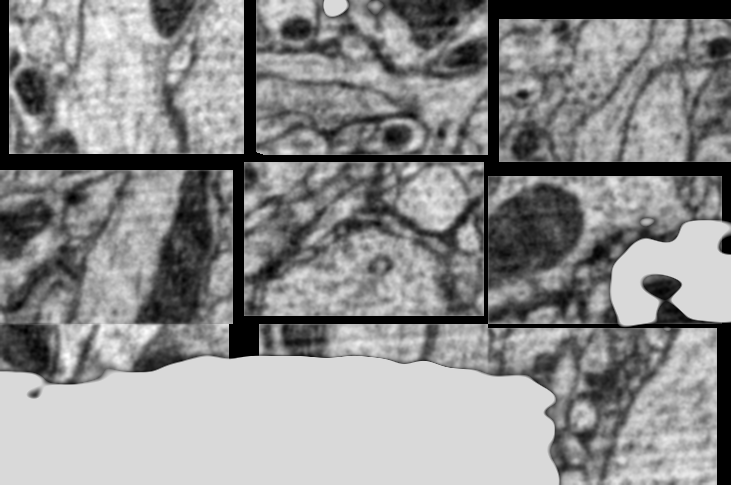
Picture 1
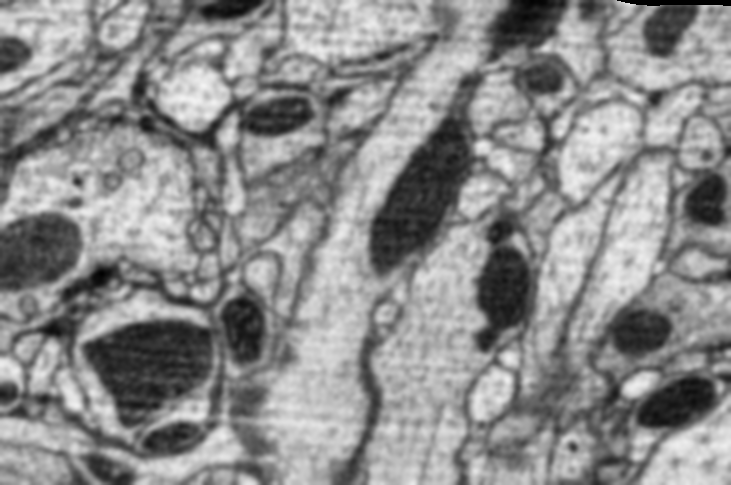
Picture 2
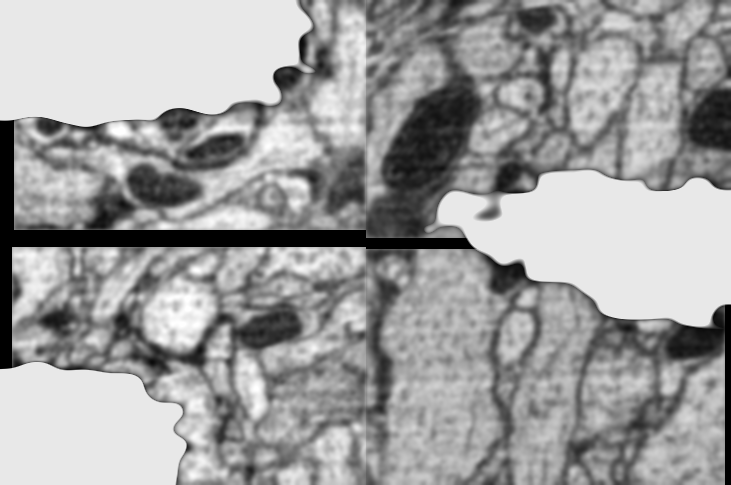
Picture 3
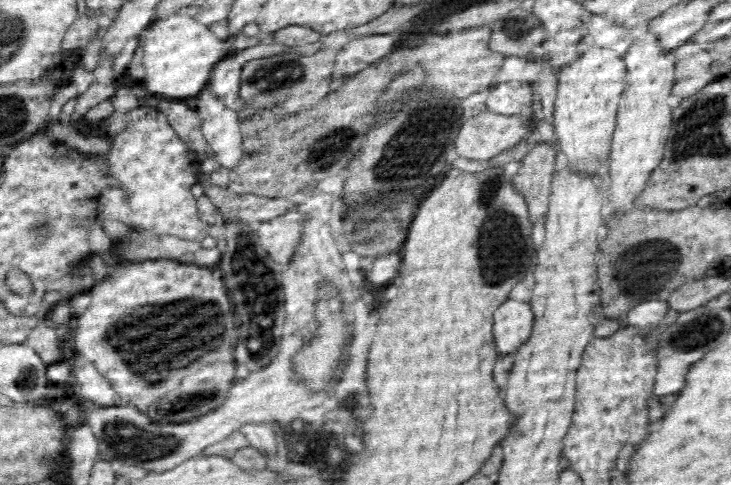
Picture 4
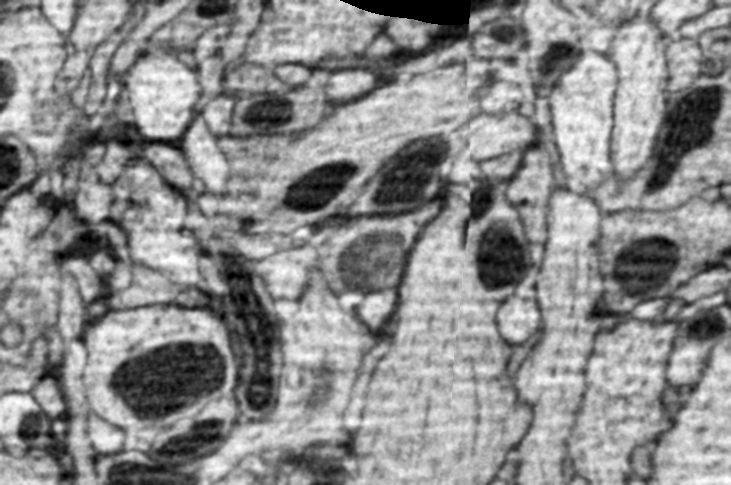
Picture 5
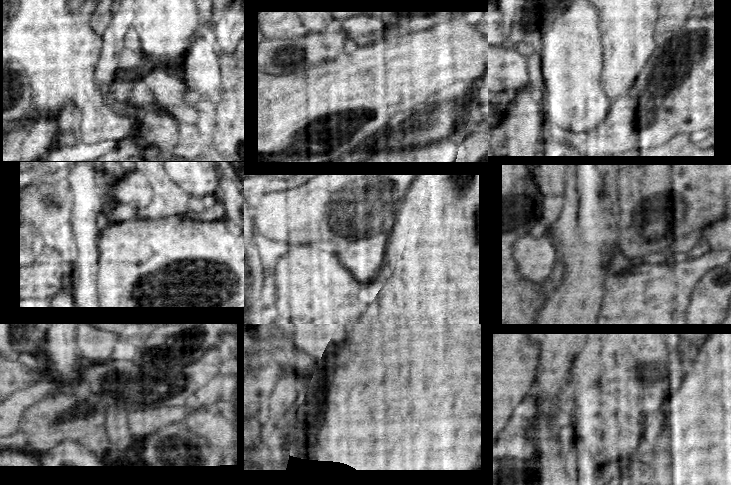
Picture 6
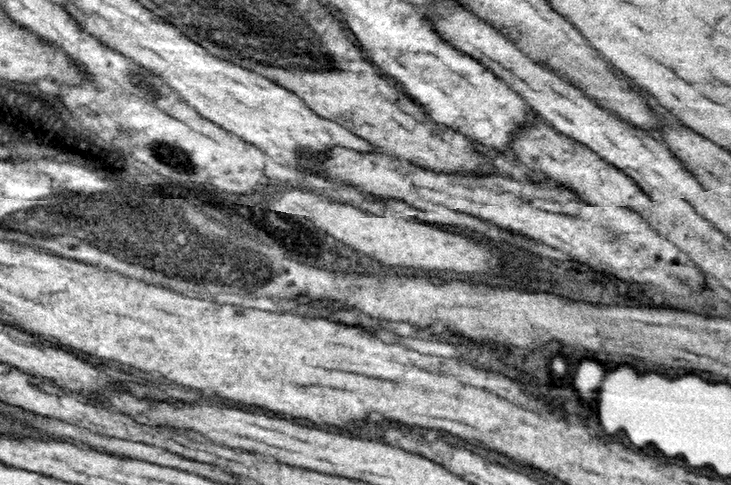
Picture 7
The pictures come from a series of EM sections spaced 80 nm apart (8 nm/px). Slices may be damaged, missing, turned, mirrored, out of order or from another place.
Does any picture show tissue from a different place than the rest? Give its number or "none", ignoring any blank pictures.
7

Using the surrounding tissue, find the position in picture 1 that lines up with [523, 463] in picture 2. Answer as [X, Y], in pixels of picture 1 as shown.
[553, 361]

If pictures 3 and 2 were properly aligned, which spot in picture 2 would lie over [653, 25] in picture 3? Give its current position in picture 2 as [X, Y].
[653, 99]

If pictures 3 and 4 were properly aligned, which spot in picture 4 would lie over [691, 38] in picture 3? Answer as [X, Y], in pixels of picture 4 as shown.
[677, 47]

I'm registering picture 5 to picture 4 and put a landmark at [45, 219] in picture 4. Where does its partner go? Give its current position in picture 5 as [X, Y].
[39, 270]

